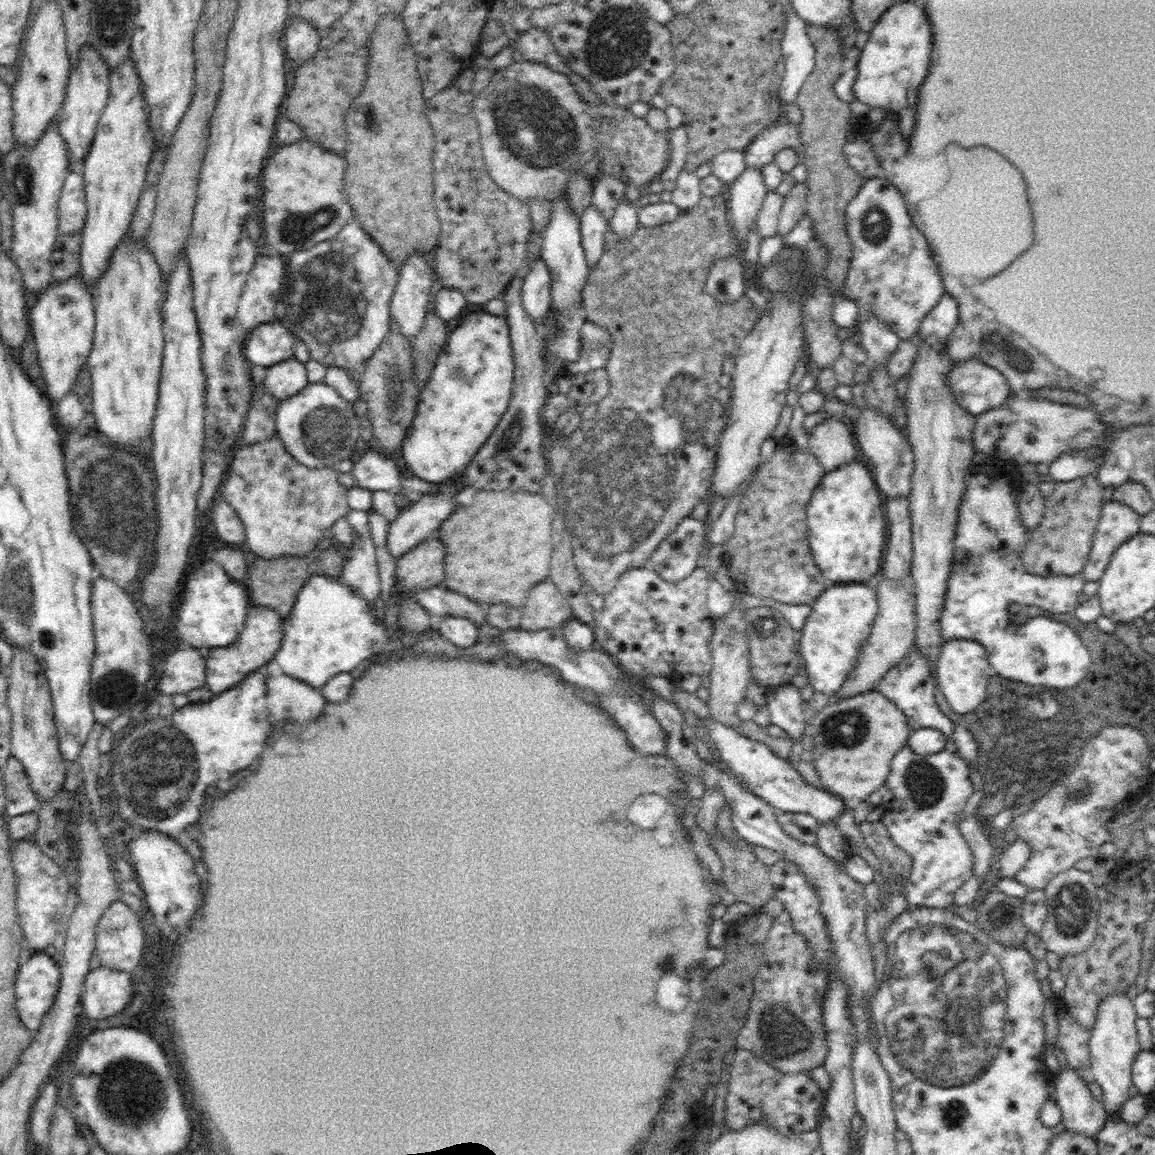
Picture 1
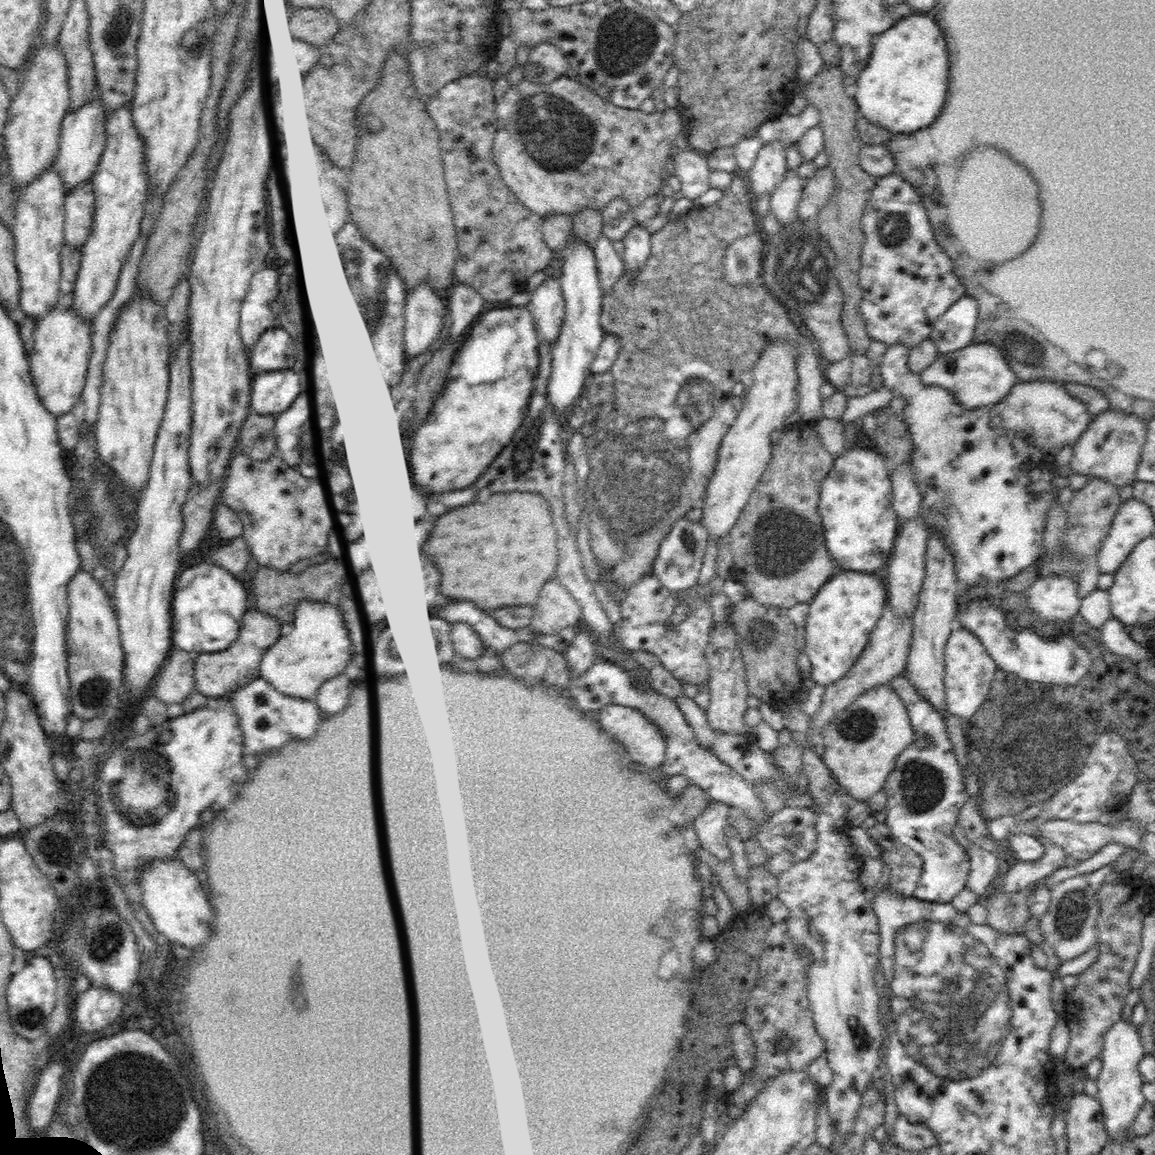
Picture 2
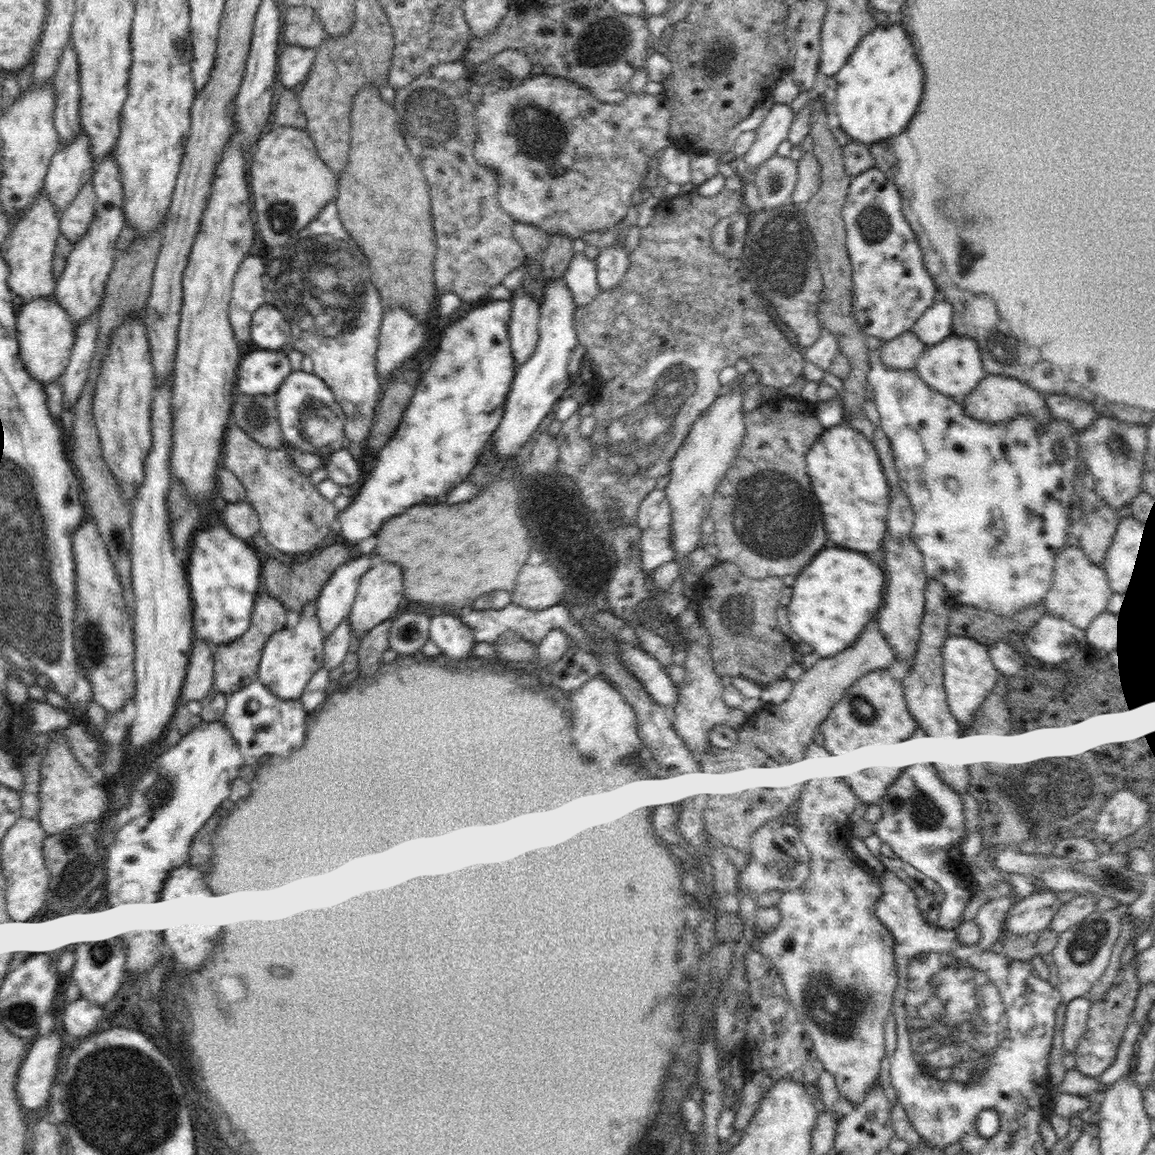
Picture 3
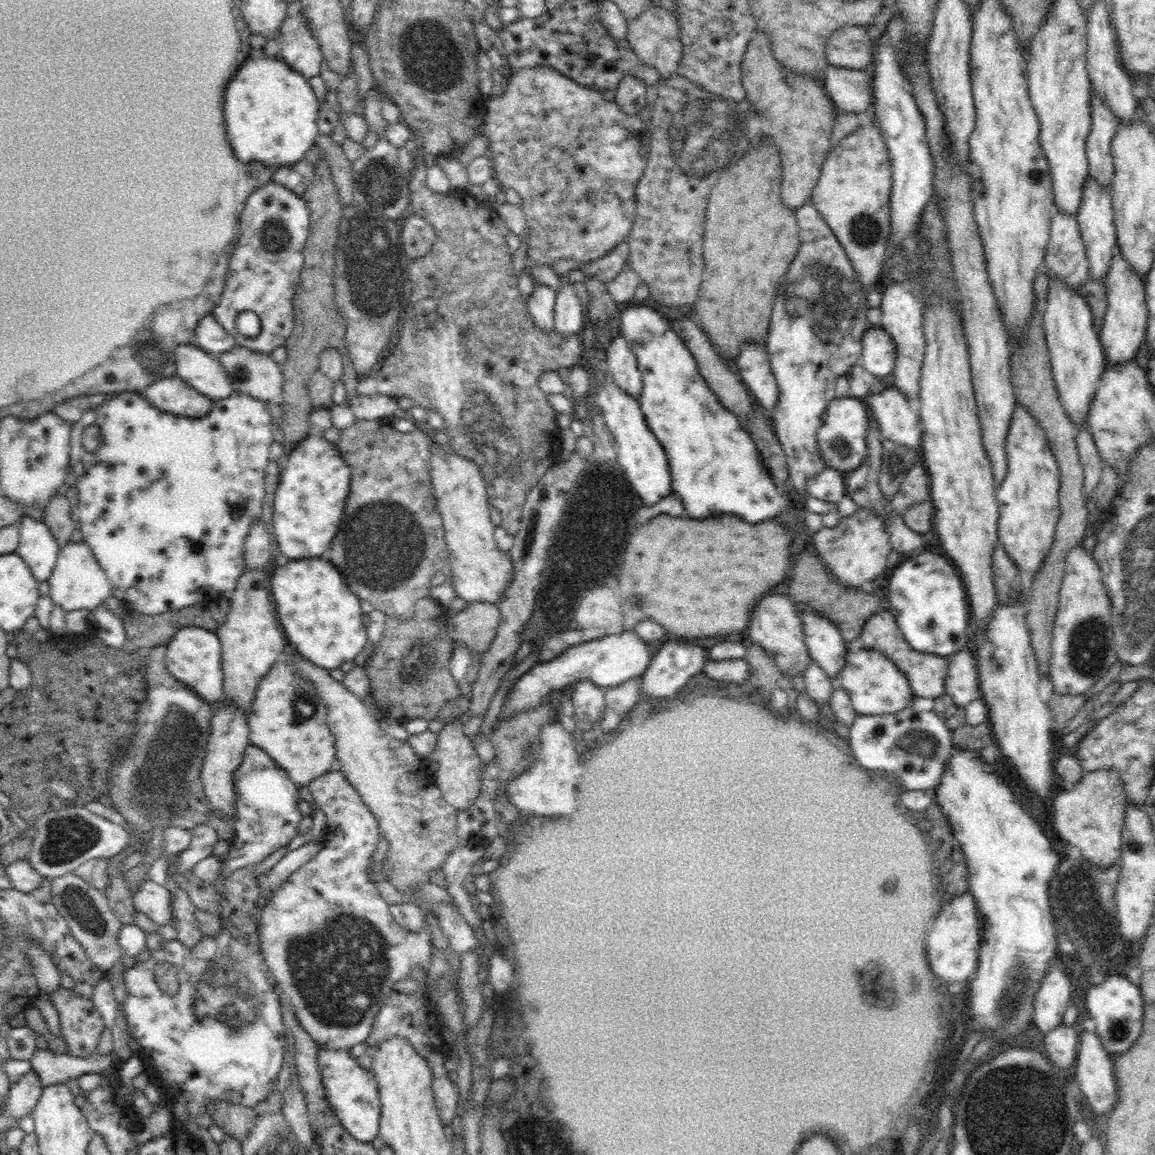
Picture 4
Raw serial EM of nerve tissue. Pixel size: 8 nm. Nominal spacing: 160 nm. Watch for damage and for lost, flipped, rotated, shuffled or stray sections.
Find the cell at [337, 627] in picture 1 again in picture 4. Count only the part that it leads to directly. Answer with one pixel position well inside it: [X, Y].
[875, 686]

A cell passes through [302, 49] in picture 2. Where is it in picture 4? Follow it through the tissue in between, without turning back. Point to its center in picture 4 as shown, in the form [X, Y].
[848, 90]

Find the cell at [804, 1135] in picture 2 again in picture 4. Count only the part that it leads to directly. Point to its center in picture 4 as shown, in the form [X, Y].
[409, 1123]

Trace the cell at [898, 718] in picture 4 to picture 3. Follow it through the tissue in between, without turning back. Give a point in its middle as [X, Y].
[260, 724]

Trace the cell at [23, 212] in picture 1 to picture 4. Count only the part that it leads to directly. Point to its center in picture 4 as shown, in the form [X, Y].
[1124, 328]

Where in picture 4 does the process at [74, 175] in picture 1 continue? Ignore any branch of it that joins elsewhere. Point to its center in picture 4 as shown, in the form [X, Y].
[1065, 259]

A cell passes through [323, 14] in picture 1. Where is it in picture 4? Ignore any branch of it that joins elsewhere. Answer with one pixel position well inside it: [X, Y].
[852, 47]

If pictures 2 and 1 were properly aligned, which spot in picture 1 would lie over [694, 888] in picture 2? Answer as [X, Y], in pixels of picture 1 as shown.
[686, 890]

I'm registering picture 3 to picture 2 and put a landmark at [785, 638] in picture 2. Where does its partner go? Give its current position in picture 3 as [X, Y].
[776, 610]

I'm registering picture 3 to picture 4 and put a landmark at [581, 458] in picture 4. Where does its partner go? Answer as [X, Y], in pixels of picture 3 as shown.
[569, 441]

